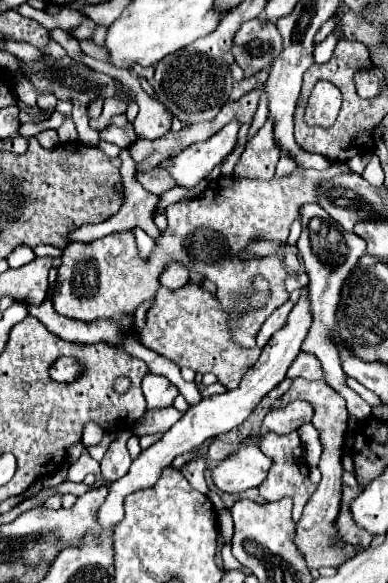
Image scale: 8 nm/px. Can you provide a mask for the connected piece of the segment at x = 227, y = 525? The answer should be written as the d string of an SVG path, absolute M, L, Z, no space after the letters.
M227 509L219 511L218 514L221 514L218 517L218 522L220 522L219 528L224 538L224 542L231 543L234 527L231 512Z

